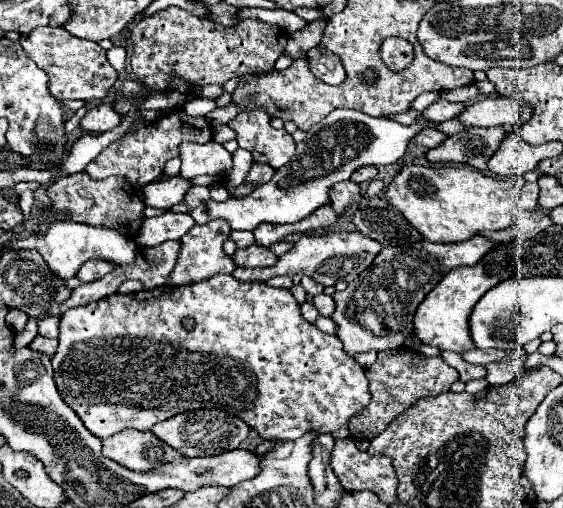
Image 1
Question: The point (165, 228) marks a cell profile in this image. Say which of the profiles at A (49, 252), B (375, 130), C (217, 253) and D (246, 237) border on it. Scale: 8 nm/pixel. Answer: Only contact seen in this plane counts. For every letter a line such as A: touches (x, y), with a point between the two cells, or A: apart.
A: touches (135, 243)
B: touches (192, 218)
C: touches (188, 231)
D: apart

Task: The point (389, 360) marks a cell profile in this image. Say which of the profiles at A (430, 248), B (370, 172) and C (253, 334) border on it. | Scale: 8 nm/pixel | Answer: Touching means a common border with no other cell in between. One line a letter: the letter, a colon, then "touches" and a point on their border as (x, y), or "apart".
A: touches (391, 349)
B: apart
C: touches (363, 407)

